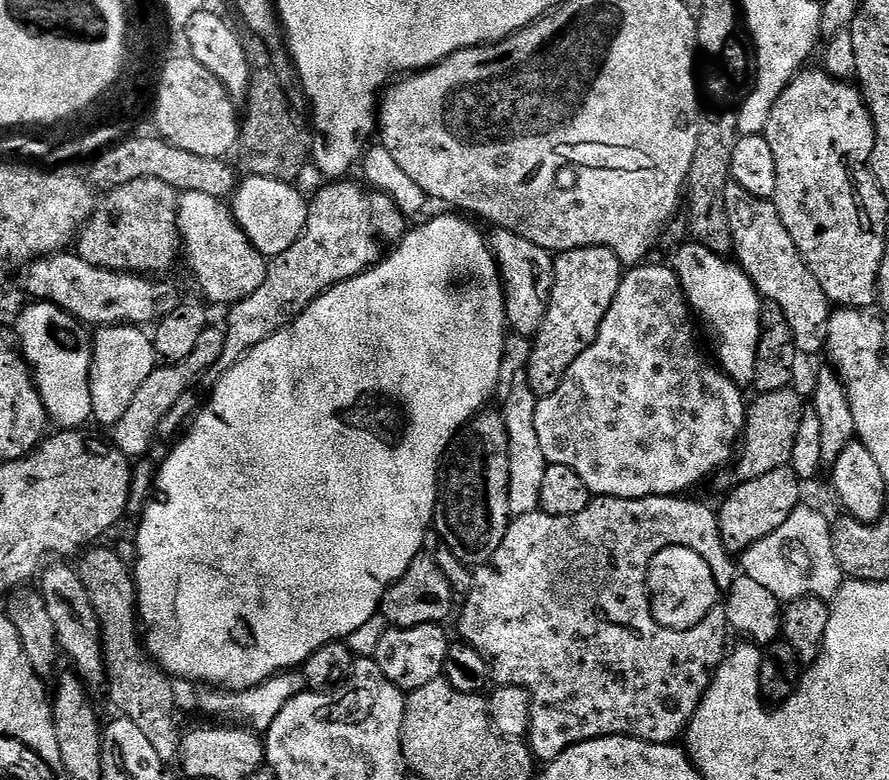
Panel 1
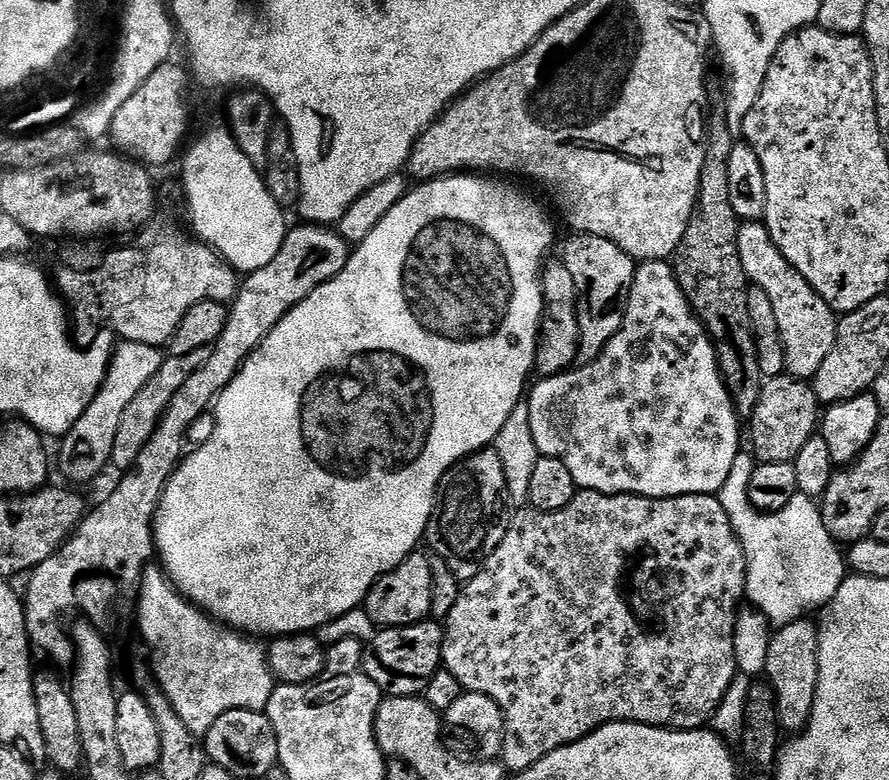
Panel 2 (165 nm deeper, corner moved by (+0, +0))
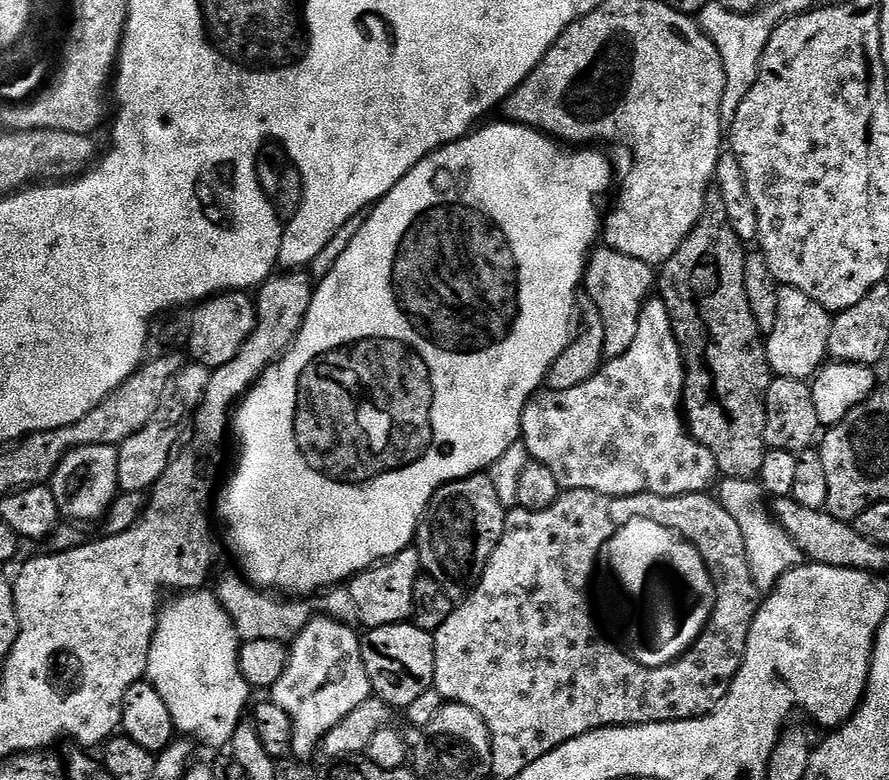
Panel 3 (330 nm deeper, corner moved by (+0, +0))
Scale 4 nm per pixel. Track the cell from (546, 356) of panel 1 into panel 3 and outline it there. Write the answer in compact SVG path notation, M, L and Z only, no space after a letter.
M600 246L588 257L588 266L584 269L583 291L588 291L592 304L596 307L598 323L606 330L604 355L608 360L618 358L630 350L634 334L638 334L638 318L644 309L644 303L653 295L658 276L653 265L638 262L630 254L618 254L618 250Z

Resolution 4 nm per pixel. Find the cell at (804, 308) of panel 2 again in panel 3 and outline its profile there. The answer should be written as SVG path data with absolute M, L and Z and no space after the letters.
M781 287L778 294L778 322L774 322L774 330L767 333L766 347L768 349L768 365L772 367L776 376L786 378L798 378L808 380L815 377L825 363L828 356L828 343L830 342L830 330L832 329L832 316L828 309L824 308L814 298L802 294L802 290Z

